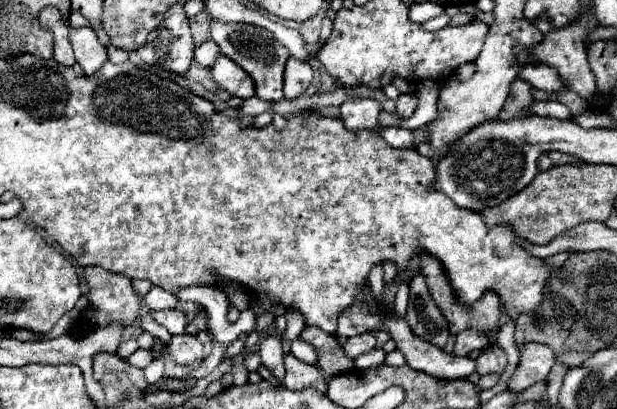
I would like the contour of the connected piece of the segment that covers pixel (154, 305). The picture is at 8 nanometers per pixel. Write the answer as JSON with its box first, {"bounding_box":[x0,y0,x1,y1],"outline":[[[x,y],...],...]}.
{"bounding_box":[143,287,178,311],"outline":[[[151,287],[151,291],[143,297],[145,305],[149,311],[159,311],[159,309],[174,309],[177,307],[178,298],[173,293],[161,289],[161,287]]]}

